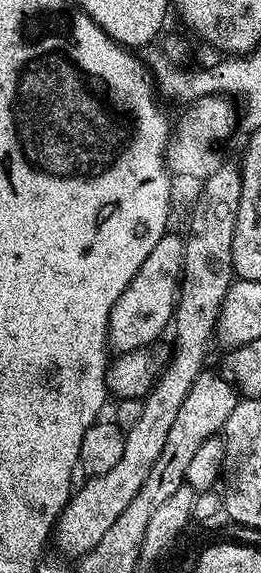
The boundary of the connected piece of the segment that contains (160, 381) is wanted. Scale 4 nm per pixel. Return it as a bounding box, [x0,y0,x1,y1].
[55,164,241,556]

